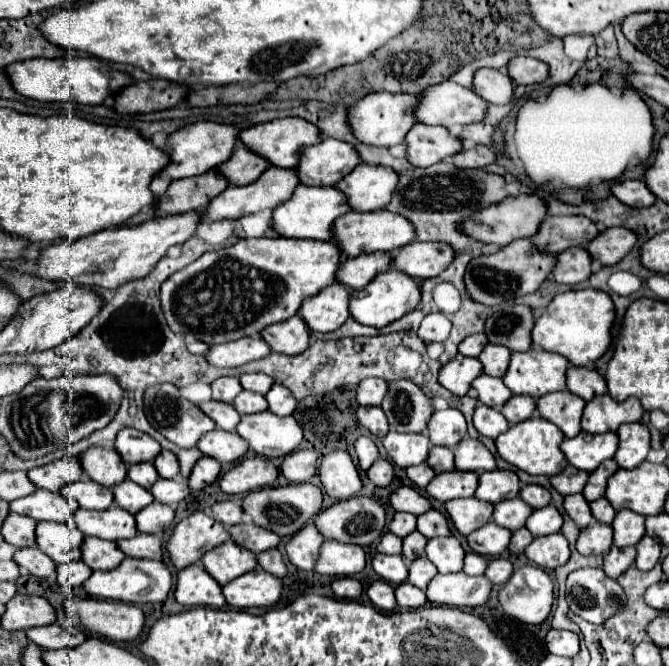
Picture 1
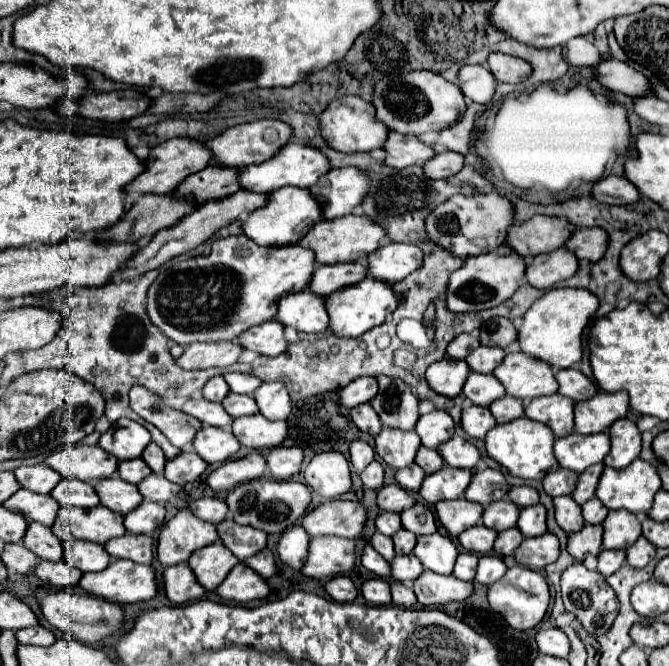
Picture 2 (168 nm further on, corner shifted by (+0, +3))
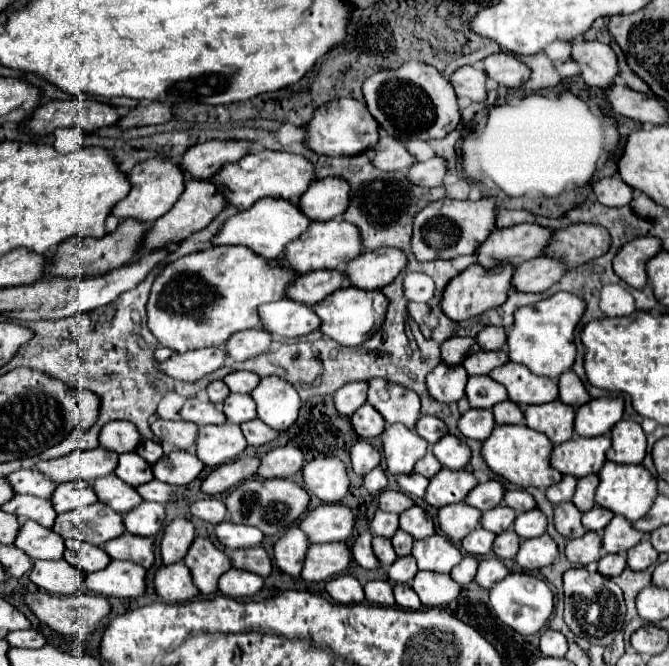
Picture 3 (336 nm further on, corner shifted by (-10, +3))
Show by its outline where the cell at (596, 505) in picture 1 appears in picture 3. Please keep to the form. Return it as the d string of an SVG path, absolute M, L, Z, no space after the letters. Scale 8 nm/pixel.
M594 506L590 512L582 514L582 526L588 530L588 532L602 532L606 528L606 524L612 520L612 512L606 510L606 508L600 508L600 506Z

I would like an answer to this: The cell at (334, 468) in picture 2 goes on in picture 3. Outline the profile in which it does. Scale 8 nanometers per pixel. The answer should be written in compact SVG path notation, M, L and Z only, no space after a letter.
M328 456L308 462L302 470L302 480L308 494L328 504L340 502L350 486L344 464L338 458Z

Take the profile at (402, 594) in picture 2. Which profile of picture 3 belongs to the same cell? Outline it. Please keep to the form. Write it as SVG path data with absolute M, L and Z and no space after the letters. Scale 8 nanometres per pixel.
M394 584L394 598L396 604L406 610L418 610L422 606L418 594L408 584Z

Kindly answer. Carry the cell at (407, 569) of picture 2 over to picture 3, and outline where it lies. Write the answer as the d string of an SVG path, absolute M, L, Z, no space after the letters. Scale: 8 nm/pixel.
M404 556L404 558L396 558L396 562L388 568L388 578L398 584L410 584L412 578L416 576L416 572L418 572L418 566L416 566L414 558Z

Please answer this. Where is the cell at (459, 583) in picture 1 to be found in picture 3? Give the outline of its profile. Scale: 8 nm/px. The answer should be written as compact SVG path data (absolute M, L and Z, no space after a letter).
M418 572L414 576L412 588L424 606L444 606L460 594L460 586L454 584L450 574Z

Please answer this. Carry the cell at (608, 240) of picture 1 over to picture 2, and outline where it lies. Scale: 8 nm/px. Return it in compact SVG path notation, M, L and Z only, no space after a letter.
M576 228L566 242L566 248L580 260L598 262L608 250L608 232L604 228Z

